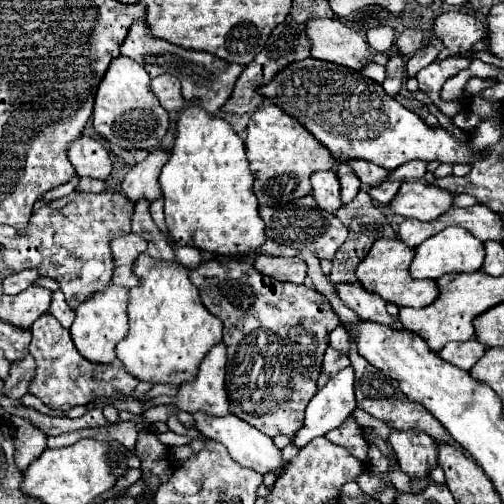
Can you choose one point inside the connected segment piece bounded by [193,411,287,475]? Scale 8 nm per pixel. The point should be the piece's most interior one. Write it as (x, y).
(253, 449)

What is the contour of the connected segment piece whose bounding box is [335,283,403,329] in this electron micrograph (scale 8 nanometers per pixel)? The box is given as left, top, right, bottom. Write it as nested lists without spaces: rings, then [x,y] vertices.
[[[339,283],[339,285],[335,285],[335,291],[341,297],[341,301],[349,309],[353,309],[361,319],[375,321],[375,323],[381,323],[381,325],[389,325],[393,329],[403,329],[399,319],[395,319],[387,313],[385,301],[381,301],[379,295],[373,295],[373,293],[365,291],[359,283],[357,285]]]

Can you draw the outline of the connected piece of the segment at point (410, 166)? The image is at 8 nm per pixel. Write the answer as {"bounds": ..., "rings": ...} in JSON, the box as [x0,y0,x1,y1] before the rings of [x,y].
{"bounds":[389,161,427,181],"rings":[[[409,161],[397,169],[391,171],[389,179],[391,181],[405,181],[405,179],[421,179],[427,171],[427,163],[425,161]]]}

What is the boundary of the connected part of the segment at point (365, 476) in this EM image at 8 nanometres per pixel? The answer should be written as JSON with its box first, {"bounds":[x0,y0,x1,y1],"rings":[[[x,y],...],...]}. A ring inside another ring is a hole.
{"bounds":[357,473,383,493],"rings":[[[361,473],[361,477],[357,477],[357,485],[361,487],[361,491],[365,491],[365,493],[373,493],[373,491],[379,491],[381,487],[383,487],[383,483],[375,477],[375,475],[371,475],[371,473]]]}

